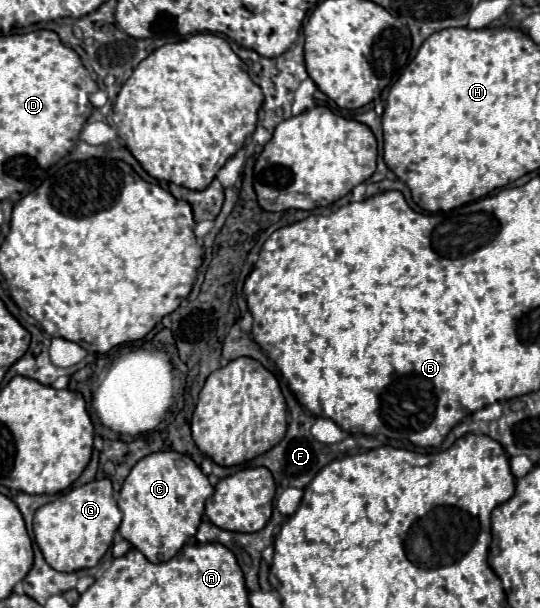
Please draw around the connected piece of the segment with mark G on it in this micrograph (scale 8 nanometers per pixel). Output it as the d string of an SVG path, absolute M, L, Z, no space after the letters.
M94 479L80 487L58 495L52 503L36 509L34 537L46 559L46 563L64 573L96 567L114 541L114 533L120 525L120 509L112 495L110 479Z

